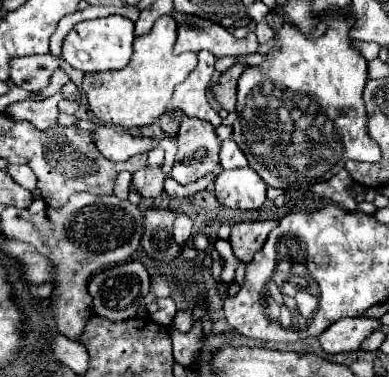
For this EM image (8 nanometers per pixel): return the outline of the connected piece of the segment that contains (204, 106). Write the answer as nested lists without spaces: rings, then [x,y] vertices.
[[[199,51],[199,63],[197,67],[189,73],[189,77],[179,83],[175,87],[175,95],[171,105],[167,107],[171,109],[183,109],[185,115],[189,117],[197,117],[197,119],[205,119],[211,125],[219,127],[223,123],[223,119],[219,117],[219,113],[211,107],[209,99],[207,99],[207,87],[211,85],[211,77],[215,71],[215,57],[211,57],[211,53],[207,51]]]

